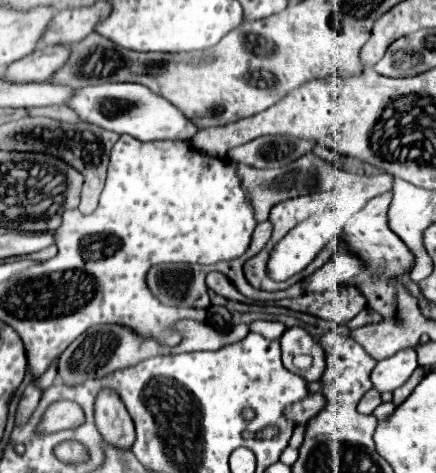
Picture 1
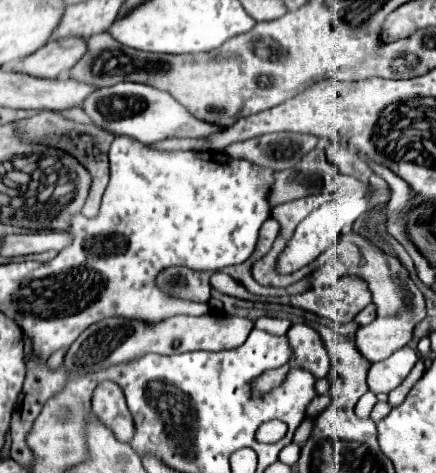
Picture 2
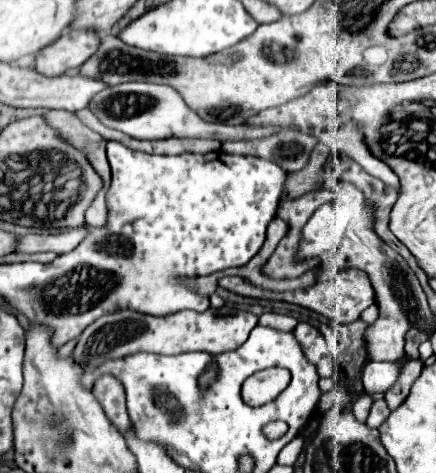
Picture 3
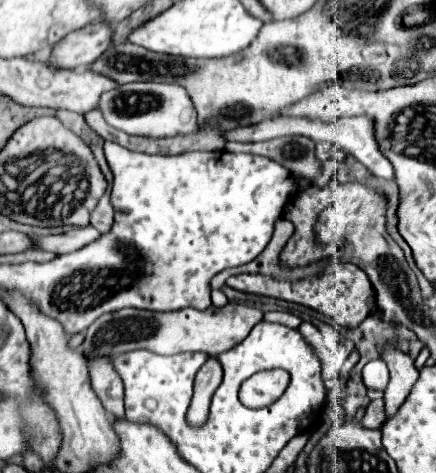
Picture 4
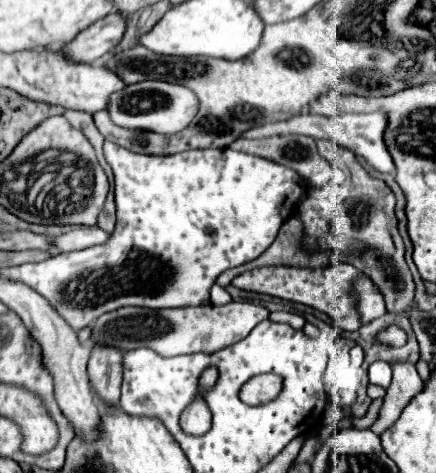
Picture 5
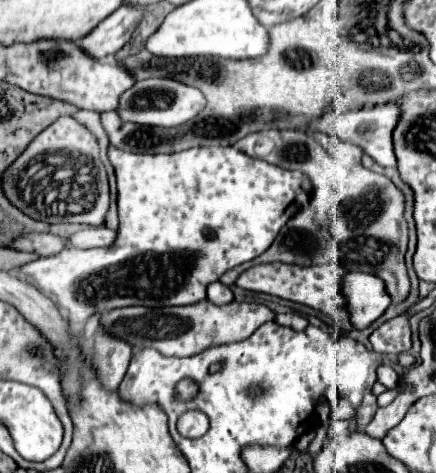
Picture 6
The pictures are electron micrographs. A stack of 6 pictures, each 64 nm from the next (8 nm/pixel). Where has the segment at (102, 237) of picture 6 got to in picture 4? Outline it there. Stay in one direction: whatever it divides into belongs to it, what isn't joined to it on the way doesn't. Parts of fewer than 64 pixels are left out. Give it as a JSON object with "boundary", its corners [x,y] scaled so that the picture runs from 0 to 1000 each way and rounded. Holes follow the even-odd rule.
{"boundary":[[[193,478],[193,482],[161,482],[142,495],[128,499],[92,499],[83,507],[83,520],[124,537],[151,537],[151,533],[170,533],[183,529],[188,520],[206,516],[211,507],[225,507],[234,495],[211,482],[211,478]]]}

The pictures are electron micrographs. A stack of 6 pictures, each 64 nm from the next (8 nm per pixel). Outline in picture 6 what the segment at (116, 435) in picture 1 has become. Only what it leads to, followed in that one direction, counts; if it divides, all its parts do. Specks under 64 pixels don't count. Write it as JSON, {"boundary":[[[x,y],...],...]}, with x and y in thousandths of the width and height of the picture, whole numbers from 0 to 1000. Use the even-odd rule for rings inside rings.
{"boundary":[[[229,693],[220,702],[211,770],[220,774],[220,786],[229,791],[229,799],[239,803],[234,808],[239,820],[275,816],[275,808],[294,782],[303,748],[307,748],[307,736],[294,723],[257,710],[239,693]]]}

